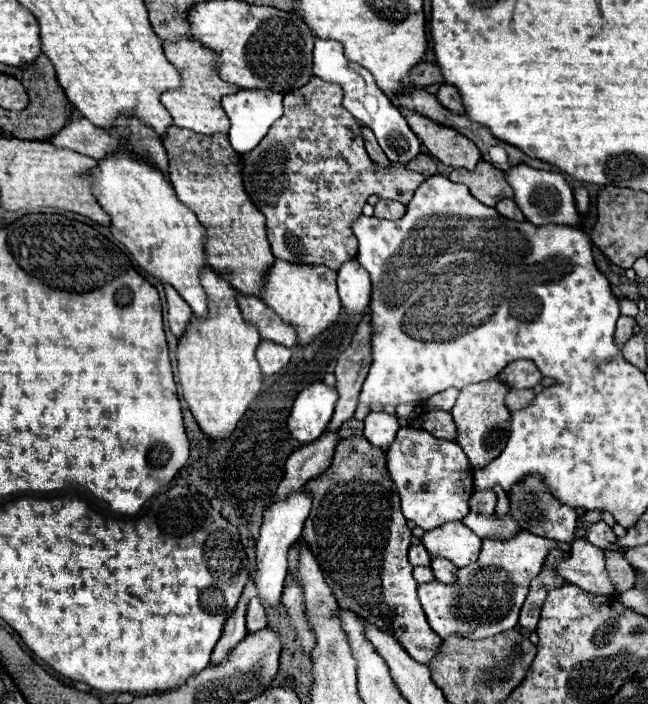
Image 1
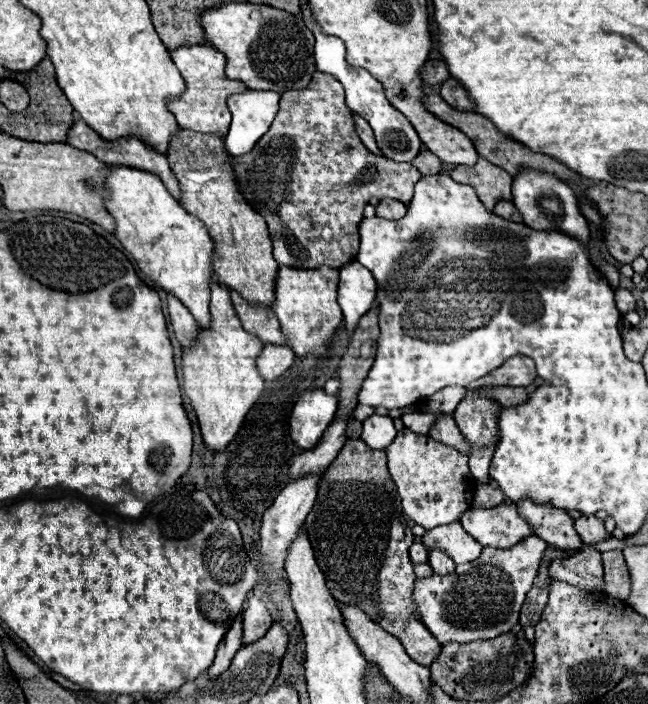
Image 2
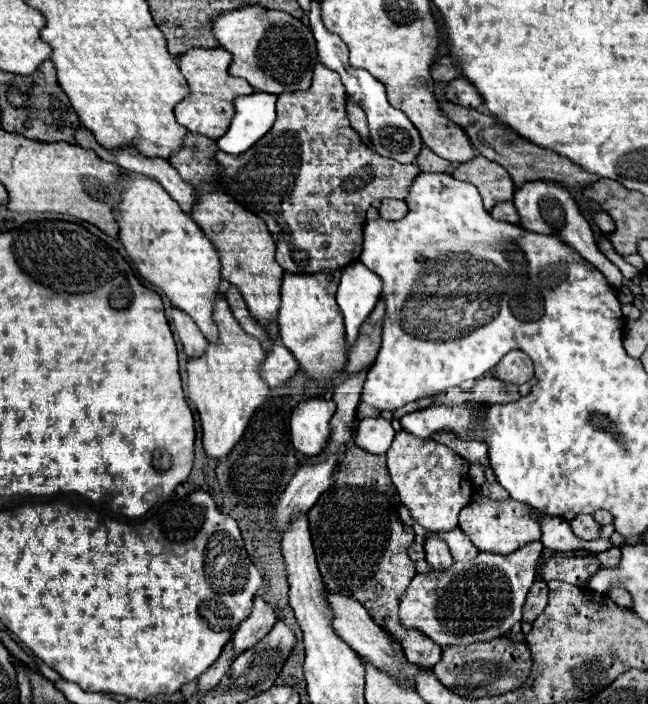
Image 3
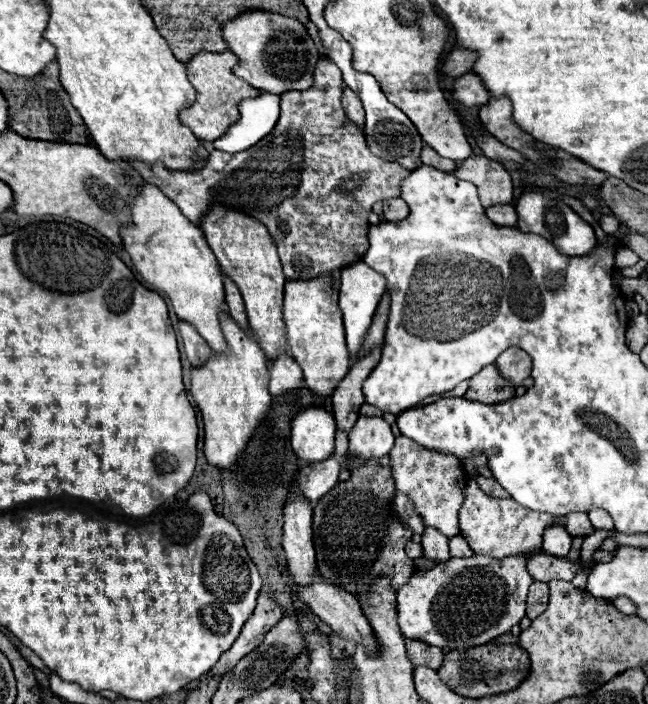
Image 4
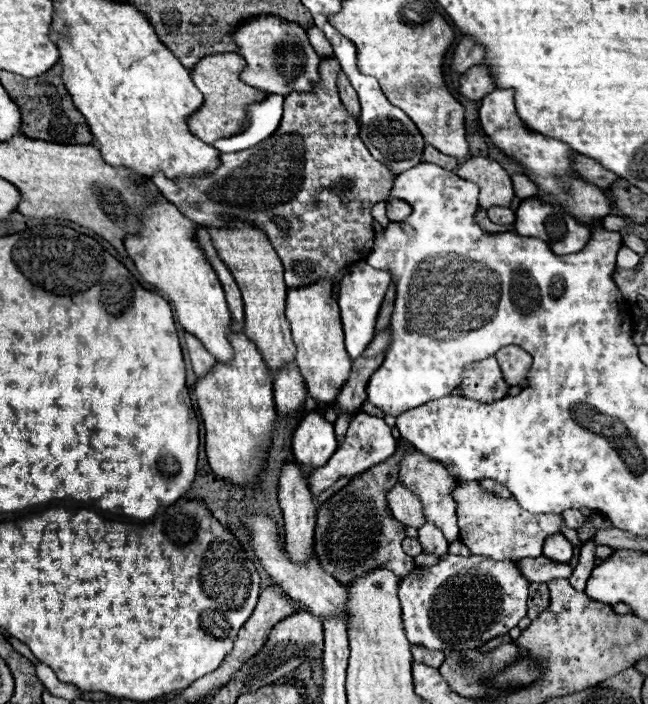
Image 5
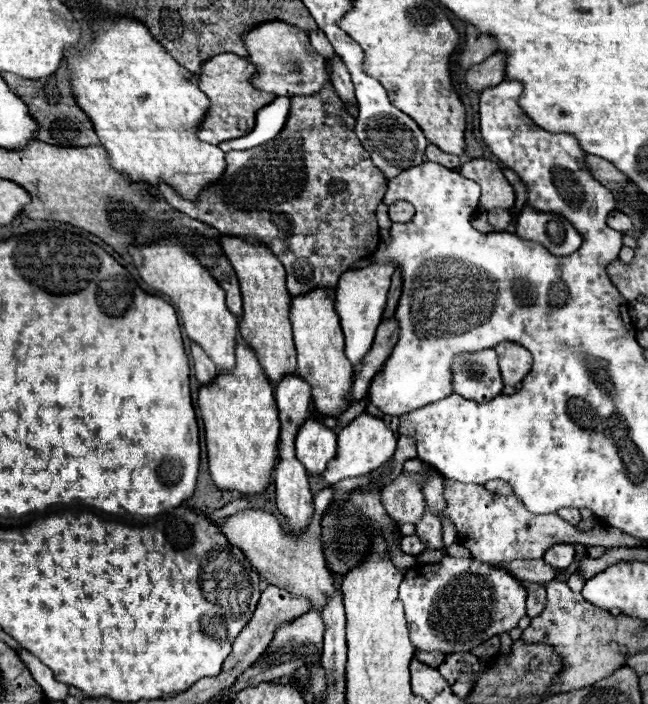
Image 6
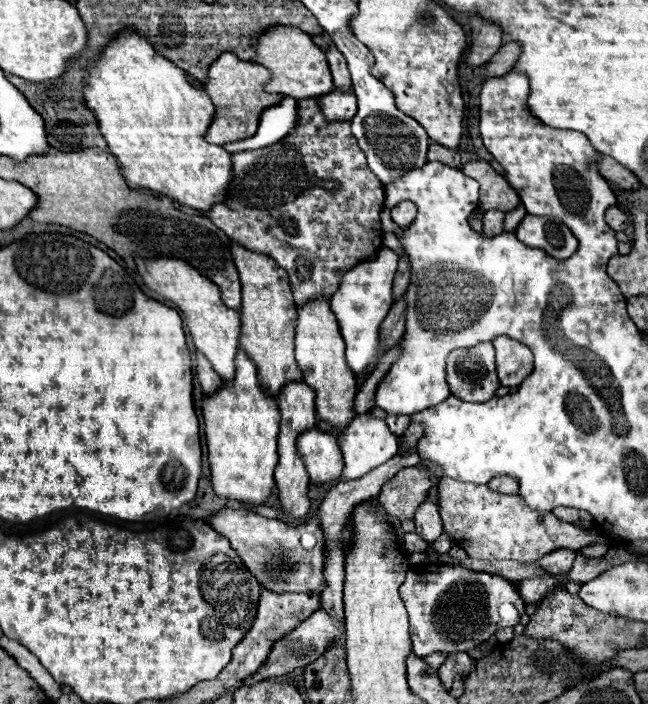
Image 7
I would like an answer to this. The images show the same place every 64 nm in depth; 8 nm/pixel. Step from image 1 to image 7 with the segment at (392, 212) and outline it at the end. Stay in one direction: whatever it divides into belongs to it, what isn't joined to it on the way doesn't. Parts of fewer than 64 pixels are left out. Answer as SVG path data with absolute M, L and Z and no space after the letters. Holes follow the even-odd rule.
M404 200L404 202L400 202L398 206L392 208L392 220L396 224L400 224L400 226L410 226L414 222L414 218L416 218L416 212L418 212L416 204Z

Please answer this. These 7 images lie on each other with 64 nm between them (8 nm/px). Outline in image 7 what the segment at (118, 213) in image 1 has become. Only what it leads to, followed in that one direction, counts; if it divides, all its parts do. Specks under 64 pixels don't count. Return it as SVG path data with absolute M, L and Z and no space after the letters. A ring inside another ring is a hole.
M136 258L136 264L138 264L138 272L144 278L144 284L150 290L162 294L178 308L178 312L182 312L182 318L188 326L196 350L210 360L212 368L218 372L218 376L224 382L232 382L234 358L238 354L238 338L240 338L240 314L222 302L218 286L208 278L204 280L186 262L174 258L154 258L152 262L144 262Z

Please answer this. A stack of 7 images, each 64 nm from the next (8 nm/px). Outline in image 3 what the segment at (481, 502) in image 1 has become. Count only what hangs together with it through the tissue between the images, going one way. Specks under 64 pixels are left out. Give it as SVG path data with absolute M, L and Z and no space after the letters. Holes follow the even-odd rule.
M484 482L480 486L480 492L484 498L490 498L490 500L506 500L508 498L508 492L496 482Z

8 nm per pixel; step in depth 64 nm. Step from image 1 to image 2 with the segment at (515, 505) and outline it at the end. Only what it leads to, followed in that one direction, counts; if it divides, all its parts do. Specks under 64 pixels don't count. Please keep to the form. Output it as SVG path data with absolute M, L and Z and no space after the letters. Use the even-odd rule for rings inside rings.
M520 500L518 502L520 516L534 526L536 536L540 536L548 546L560 550L578 550L586 546L572 526L572 518L564 510L552 510L552 506L536 506L534 502Z

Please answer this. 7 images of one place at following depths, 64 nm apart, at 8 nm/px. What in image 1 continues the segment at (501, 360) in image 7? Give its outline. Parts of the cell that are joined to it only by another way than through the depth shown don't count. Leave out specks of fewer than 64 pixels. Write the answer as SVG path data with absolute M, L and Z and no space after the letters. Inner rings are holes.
M516 360L516 362L510 362L496 376L496 380L510 388L532 388L542 380L542 374L538 372L532 360Z

